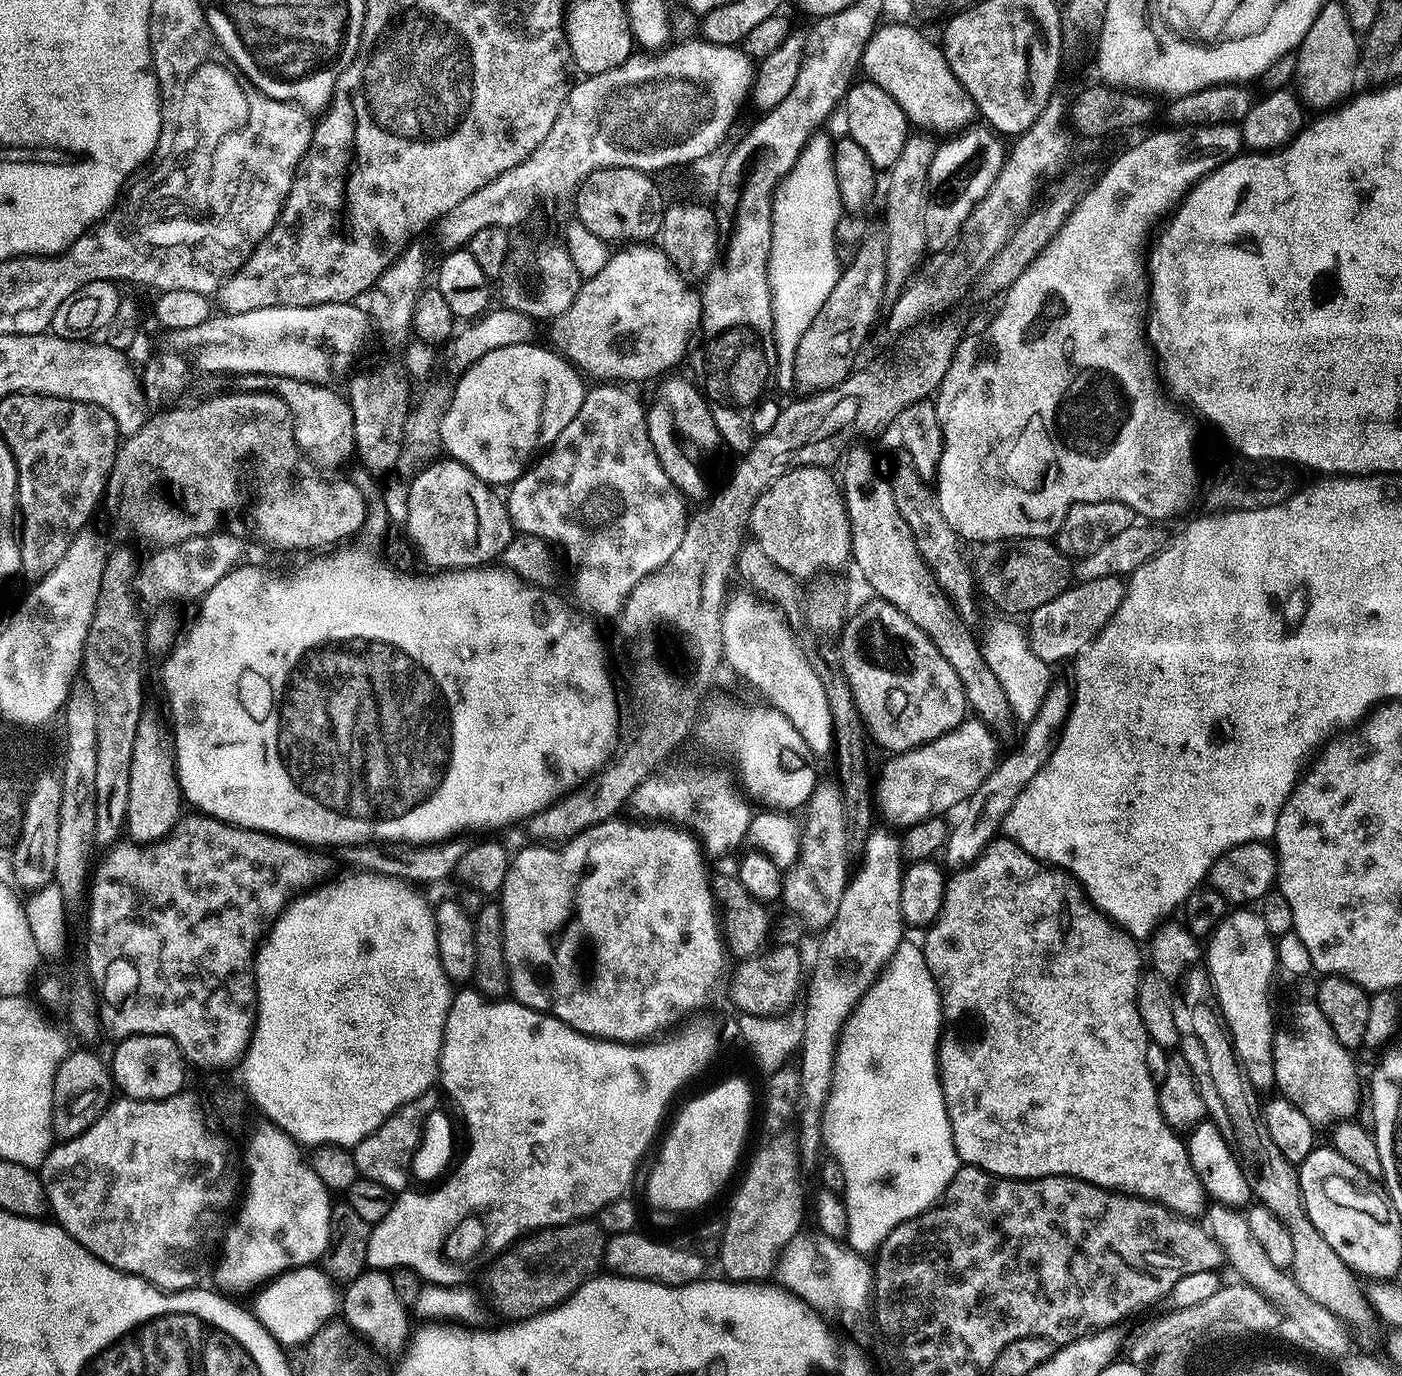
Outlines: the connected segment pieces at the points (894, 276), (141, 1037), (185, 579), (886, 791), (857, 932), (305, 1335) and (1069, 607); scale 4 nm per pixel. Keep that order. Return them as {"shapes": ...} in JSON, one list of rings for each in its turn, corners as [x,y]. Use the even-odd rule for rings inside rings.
{"shapes":[[[[909,134],[898,162],[887,169],[888,189],[884,192],[884,229],[882,235],[886,246],[886,274],[888,275],[889,297],[900,295],[913,271],[912,259],[926,248],[924,238],[924,206],[926,204],[926,178],[930,172],[930,162],[934,158],[937,145],[932,144],[933,137],[928,134]],[[920,135],[920,136],[916,136]],[[912,268],[912,269],[911,269]],[[909,271],[909,272],[908,272]]],[[[138,1034],[127,1036],[115,1045],[110,1059],[112,1083],[130,1100],[165,1100],[176,1096],[185,1087],[186,1061],[179,1046],[168,1036]]],[[[224,531],[209,533],[207,536],[194,535],[177,545],[171,551],[173,553],[170,558],[164,553],[167,551],[155,551],[158,553],[138,572],[136,584],[141,601],[147,605],[146,603],[162,604],[178,596],[182,598],[203,597],[225,574],[232,572],[236,567],[241,564],[246,566],[263,565],[267,556],[271,555],[272,550],[266,538],[255,535],[250,539]]],[[[966,718],[954,730],[942,734],[930,744],[920,748],[912,748],[909,752],[893,755],[892,760],[880,772],[880,796],[884,801],[878,808],[885,812],[896,824],[911,826],[930,816],[943,817],[944,812],[951,810],[955,804],[967,801],[982,786],[982,782],[992,773],[1001,755],[1000,744],[991,727],[979,718]]],[[[872,830],[865,840],[860,869],[855,869],[849,879],[846,890],[842,894],[842,902],[838,902],[838,914],[823,929],[820,940],[820,953],[816,956],[816,965],[810,968],[810,979],[806,984],[808,1002],[802,1010],[805,1024],[804,1040],[798,1049],[798,1067],[800,1069],[800,1134],[798,1133],[799,1155],[805,1165],[812,1164],[816,1155],[822,1152],[820,1138],[820,1119],[824,1114],[826,1098],[830,1094],[830,1086],[834,1078],[834,1062],[836,1061],[836,1046],[840,1042],[840,1032],[844,1028],[848,1016],[856,1009],[856,1004],[868,993],[868,988],[878,979],[881,972],[897,955],[900,939],[904,936],[906,925],[902,918],[902,878],[906,861],[902,855],[902,840],[892,832]]],[[[320,1266],[291,1268],[281,1276],[275,1276],[255,1293],[256,1301],[250,1305],[260,1325],[281,1346],[288,1344],[307,1345],[308,1339],[338,1312],[338,1288],[331,1276]]],[[[1119,576],[1098,578],[1094,581],[1080,582],[1069,586],[1058,598],[1038,606],[1027,617],[1026,635],[1028,645],[1050,666],[1059,660],[1079,657],[1110,622],[1112,615],[1124,601],[1126,584]]]]}

